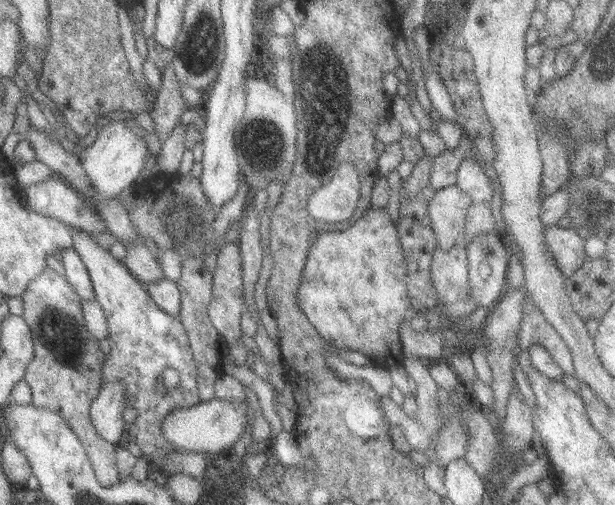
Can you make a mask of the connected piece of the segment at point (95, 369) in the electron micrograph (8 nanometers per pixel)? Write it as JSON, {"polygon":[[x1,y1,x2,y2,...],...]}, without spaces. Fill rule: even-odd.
{"polygon":[[47,267,27,284,20,299,23,303,21,317,29,326,34,347,33,357,27,364,22,377,30,389,30,404,37,409,52,411,59,417,62,417,63,421,67,422,71,431,79,438,99,485,111,487,119,479,119,473,115,469,114,464,115,446,103,441,103,438,95,433,88,416,90,403,95,399,101,386,100,367,105,355,99,350,97,340,89,335,89,332,83,325,81,301,77,294,75,294,74,289,65,281,65,278]]}

